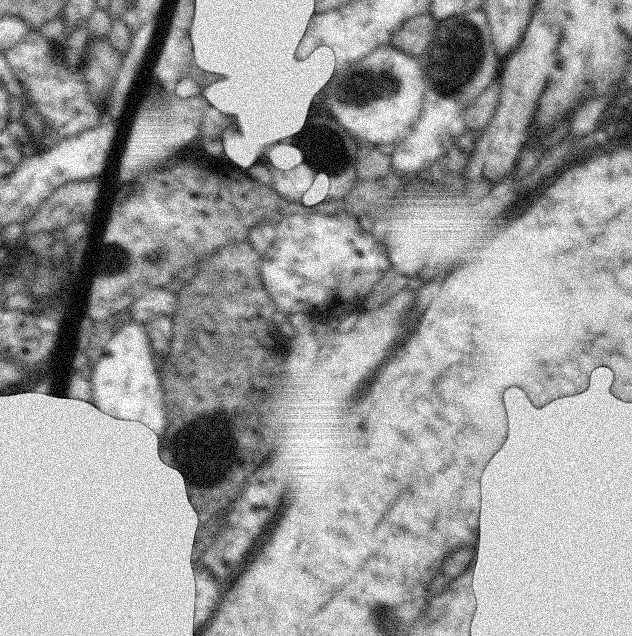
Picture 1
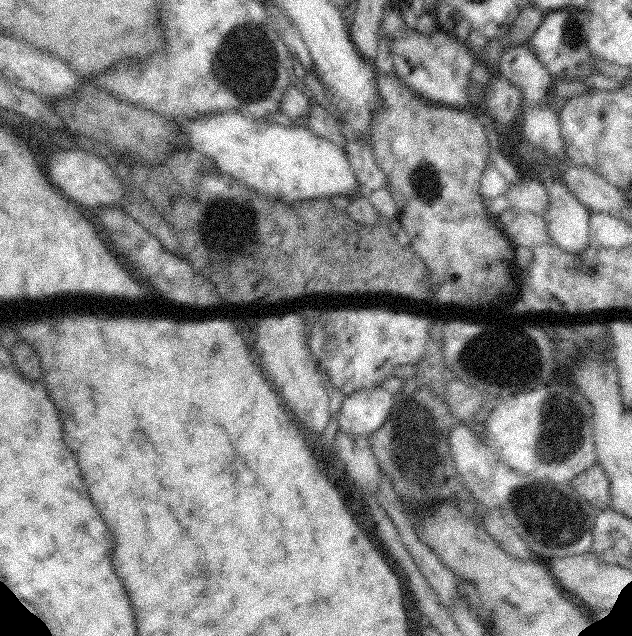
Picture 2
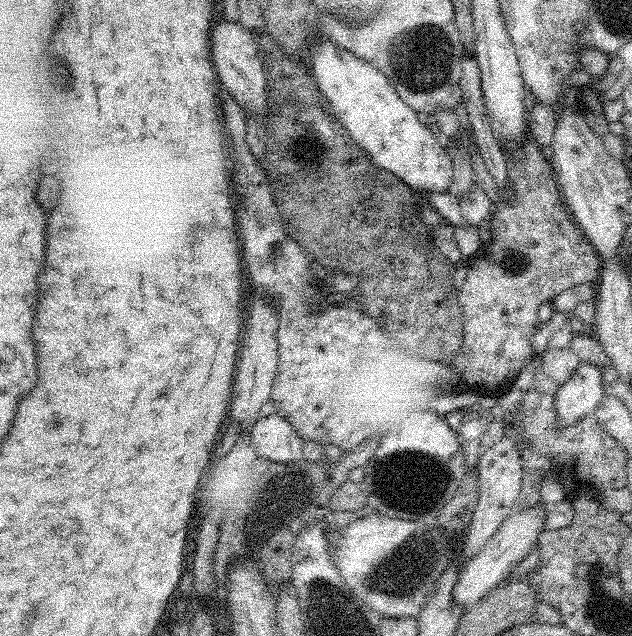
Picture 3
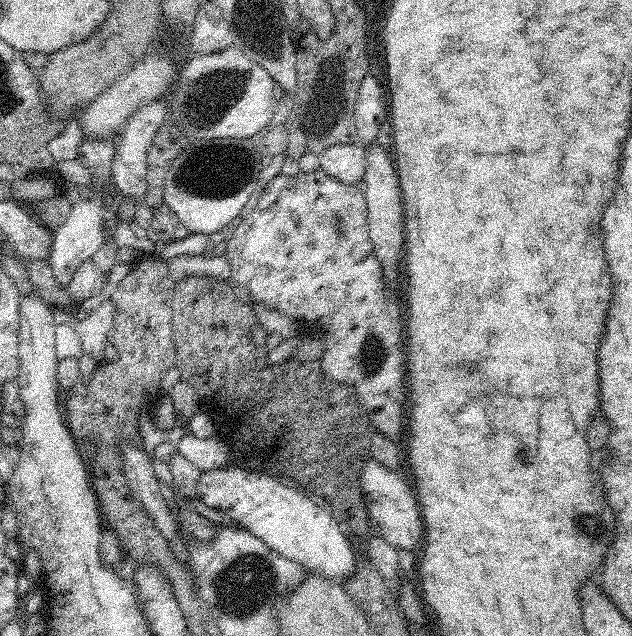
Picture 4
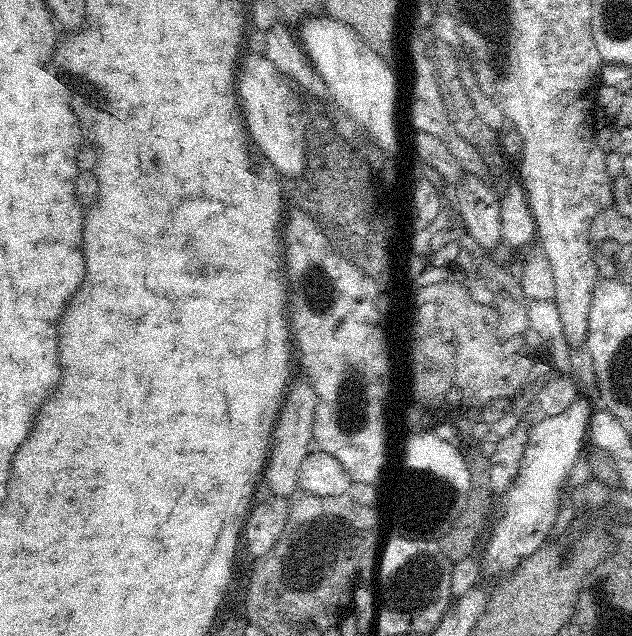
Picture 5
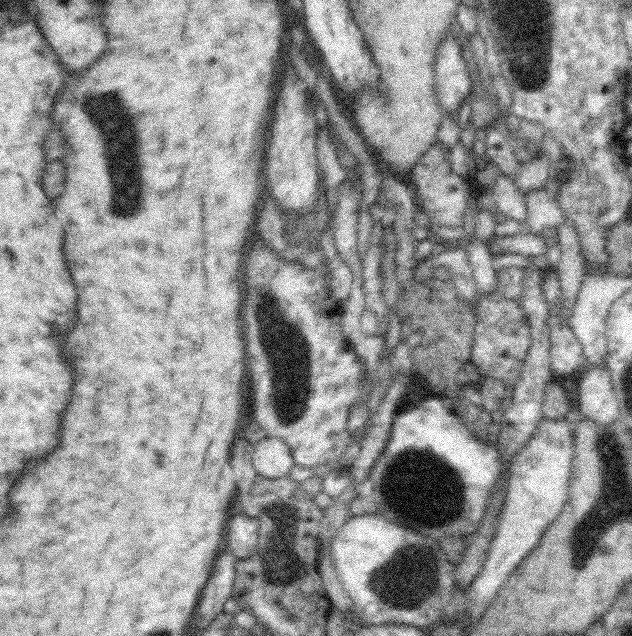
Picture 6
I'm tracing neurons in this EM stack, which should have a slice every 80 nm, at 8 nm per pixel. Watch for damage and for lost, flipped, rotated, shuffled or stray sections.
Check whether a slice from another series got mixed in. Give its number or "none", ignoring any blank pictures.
none

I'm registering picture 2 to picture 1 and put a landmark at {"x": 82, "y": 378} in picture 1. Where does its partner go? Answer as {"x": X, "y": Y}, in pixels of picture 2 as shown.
{"x": 321, "y": 132}

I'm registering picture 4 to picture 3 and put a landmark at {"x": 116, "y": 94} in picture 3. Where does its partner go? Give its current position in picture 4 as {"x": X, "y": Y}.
{"x": 535, "y": 524}

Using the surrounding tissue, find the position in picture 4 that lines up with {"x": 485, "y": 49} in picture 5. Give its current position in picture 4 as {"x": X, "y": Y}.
{"x": 152, "y": 628}

